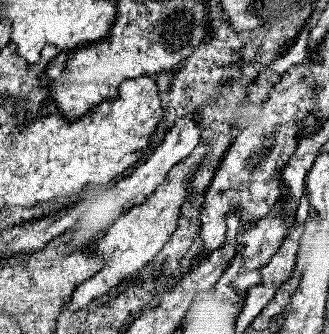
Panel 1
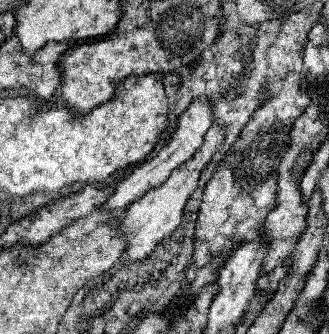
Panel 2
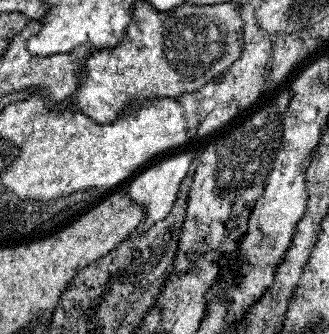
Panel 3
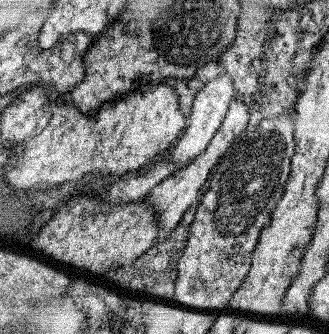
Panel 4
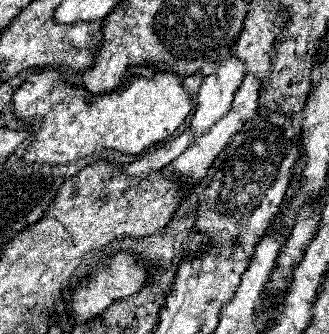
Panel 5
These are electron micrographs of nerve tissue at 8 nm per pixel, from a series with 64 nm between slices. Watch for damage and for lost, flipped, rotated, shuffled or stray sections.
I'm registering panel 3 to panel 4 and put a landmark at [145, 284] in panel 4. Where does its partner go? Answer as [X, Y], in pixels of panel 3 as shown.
[142, 254]

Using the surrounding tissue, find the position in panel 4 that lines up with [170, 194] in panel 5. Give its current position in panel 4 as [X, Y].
[166, 210]

